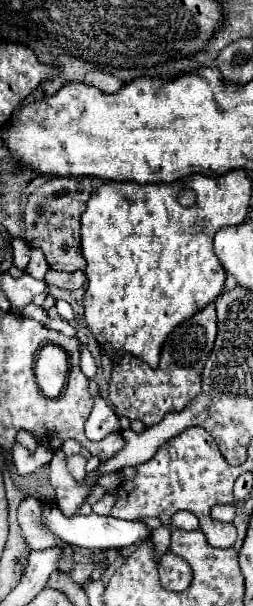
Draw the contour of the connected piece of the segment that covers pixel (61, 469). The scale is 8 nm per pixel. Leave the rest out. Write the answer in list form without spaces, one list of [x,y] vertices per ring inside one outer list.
[[[60,448],[53,452],[52,462],[50,462],[50,484],[56,490],[56,504],[66,516],[76,514],[80,504],[90,494],[90,488],[86,484],[76,482],[68,474],[66,462],[64,462],[64,452]]]

